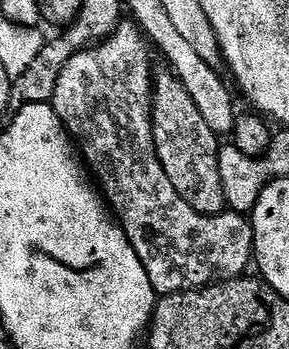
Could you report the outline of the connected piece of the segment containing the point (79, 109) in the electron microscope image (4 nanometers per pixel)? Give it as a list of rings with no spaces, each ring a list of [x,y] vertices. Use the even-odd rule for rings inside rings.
[[[136,23],[119,24],[107,40],[76,54],[68,66],[60,70],[52,103],[55,114],[70,133],[85,167],[104,193],[104,199],[121,224],[128,242],[132,242],[132,250],[136,250],[140,262],[144,262],[144,270],[148,270],[155,293],[170,296],[174,292],[190,292],[207,284],[217,284],[220,280],[239,279],[245,273],[242,271],[252,264],[254,226],[250,222],[230,224],[231,217],[226,214],[200,215],[188,206],[188,202],[184,202],[184,198],[180,198],[180,194],[176,194],[176,186],[168,182],[168,174],[164,174],[164,166],[160,166],[160,158],[156,154],[150,125],[154,99],[150,52],[151,45]]]

